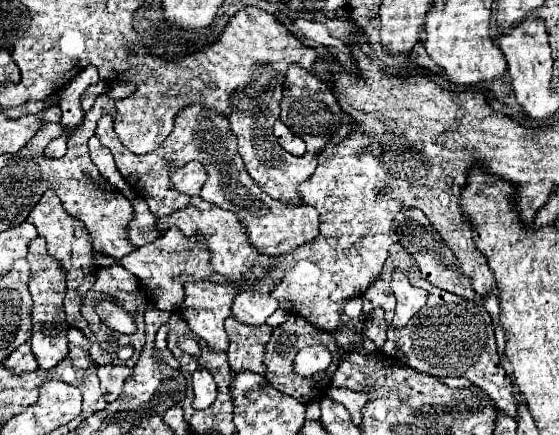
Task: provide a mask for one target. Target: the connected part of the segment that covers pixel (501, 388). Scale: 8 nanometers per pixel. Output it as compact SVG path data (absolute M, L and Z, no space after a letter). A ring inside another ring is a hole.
M393 243L389 249L389 257L383 265L383 275L365 291L363 295L367 301L373 303L373 307L381 307L385 311L387 323L387 343L383 345L383 353L391 359L401 361L403 365L413 367L415 371L433 375L433 377L465 377L473 385L485 389L487 395L495 401L495 407L507 415L517 417L519 401L515 399L515 385L511 381L511 375L501 365L497 347L495 347L495 335L493 335L493 323L489 313L483 309L481 299L475 297L473 301L455 297L453 293L447 293L429 281L425 281L419 273L419 267L415 259L405 251L401 243ZM393 269L401 269L413 287L419 287L429 293L429 299L425 307L415 315L405 327L395 329L393 317L395 317L395 295L389 287Z

